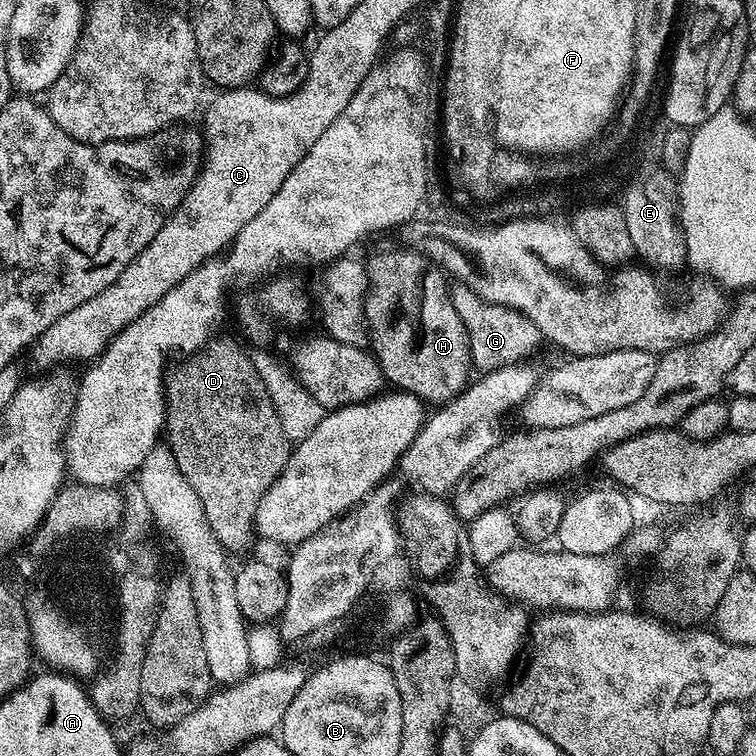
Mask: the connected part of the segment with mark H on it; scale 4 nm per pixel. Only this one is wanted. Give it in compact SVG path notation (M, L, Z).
M403 251L384 252L372 261L367 261L370 287L368 297L364 300L364 318L368 321L371 343L376 343L374 355L380 362L385 381L393 389L414 394L429 405L443 406L468 387L473 375L468 331L462 318L458 318L458 310L454 310L450 284L445 273L433 266L428 257L420 252Z

